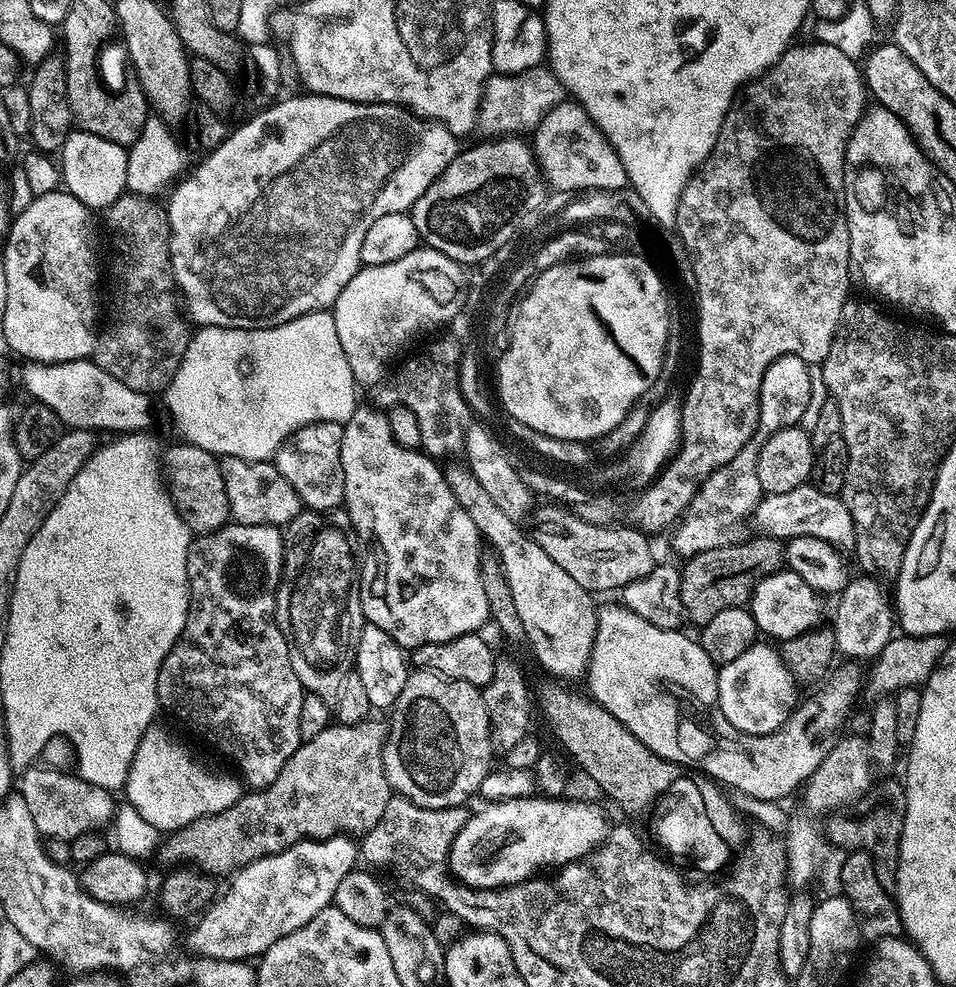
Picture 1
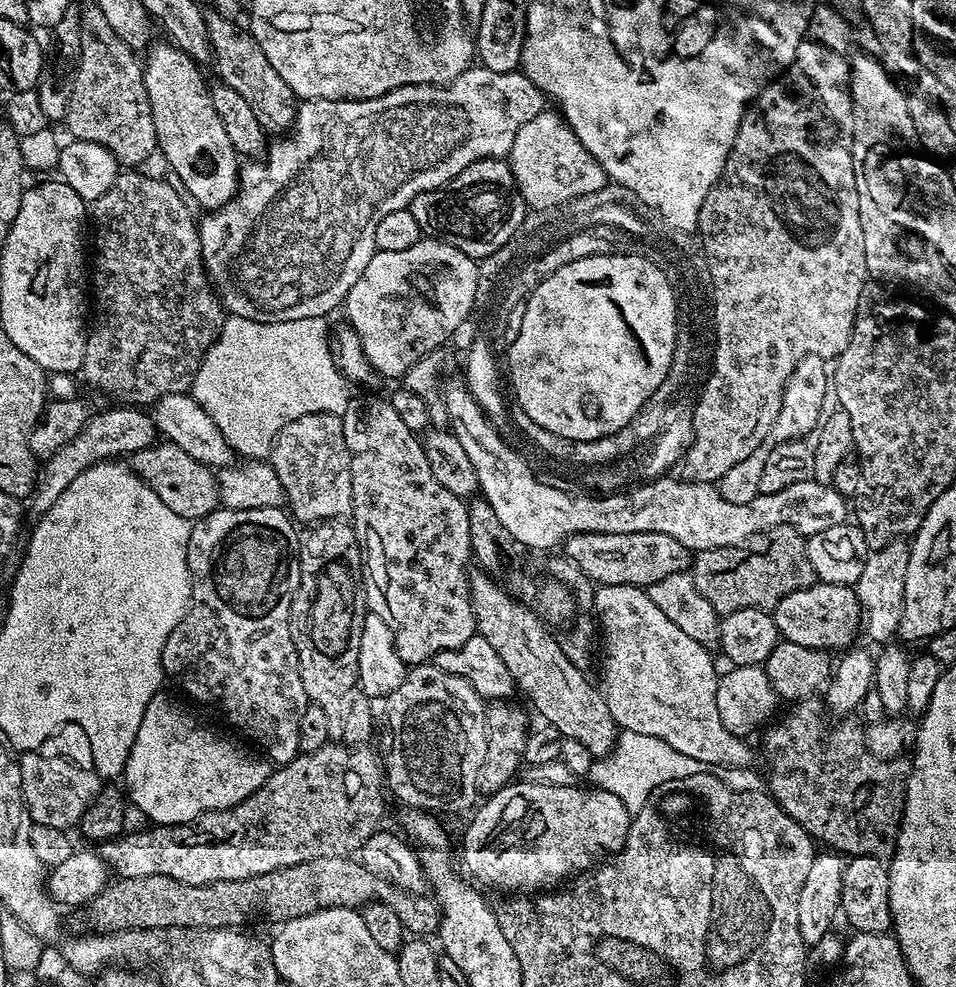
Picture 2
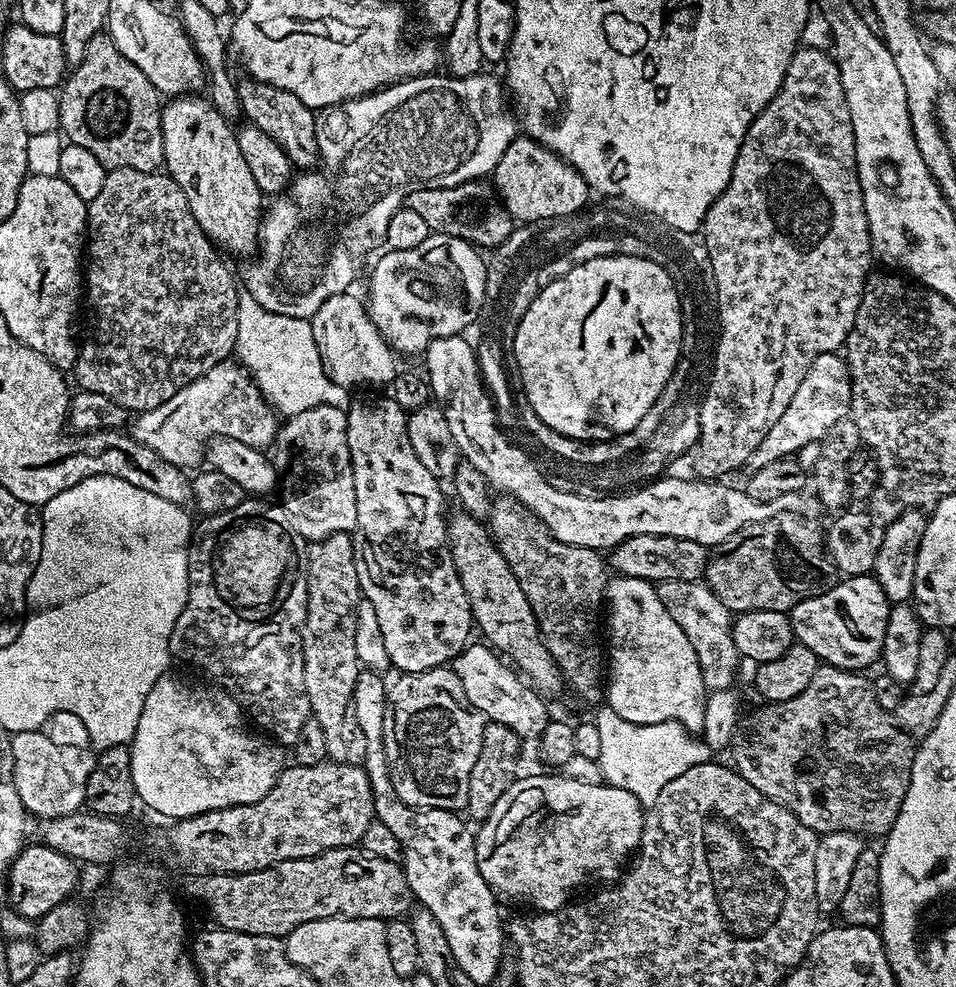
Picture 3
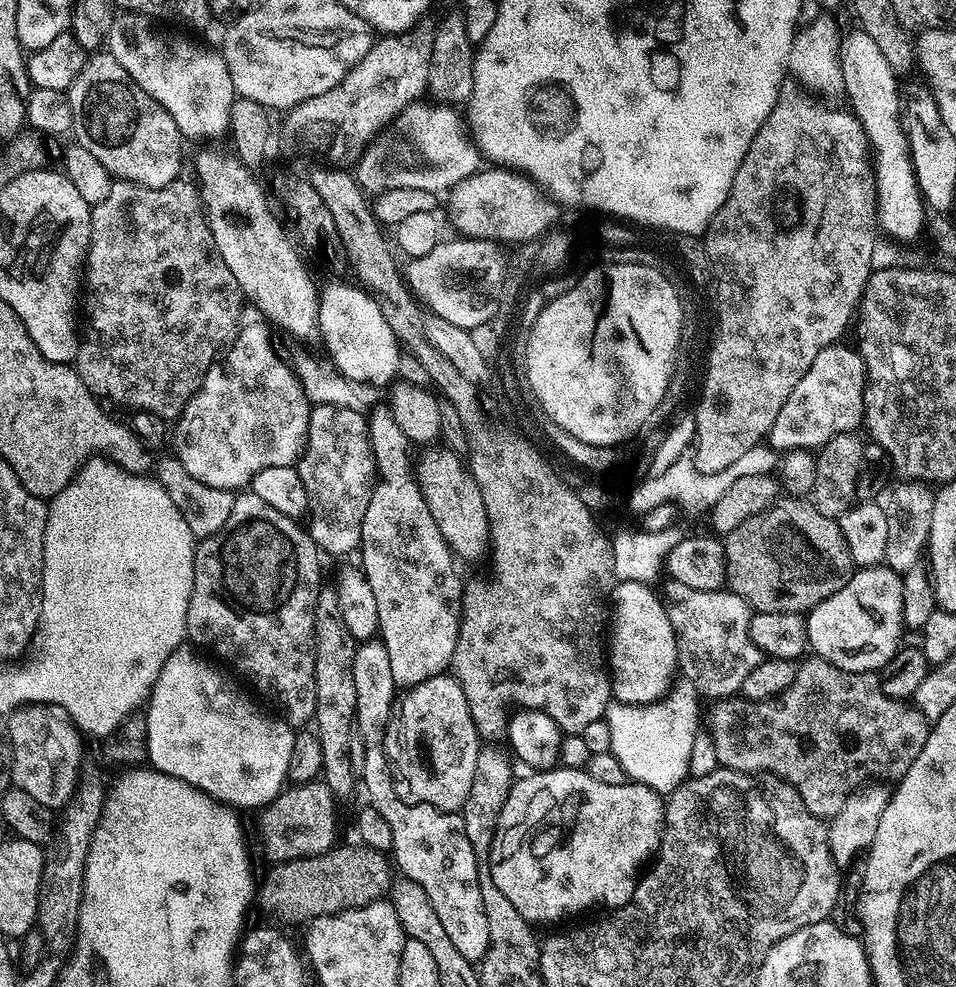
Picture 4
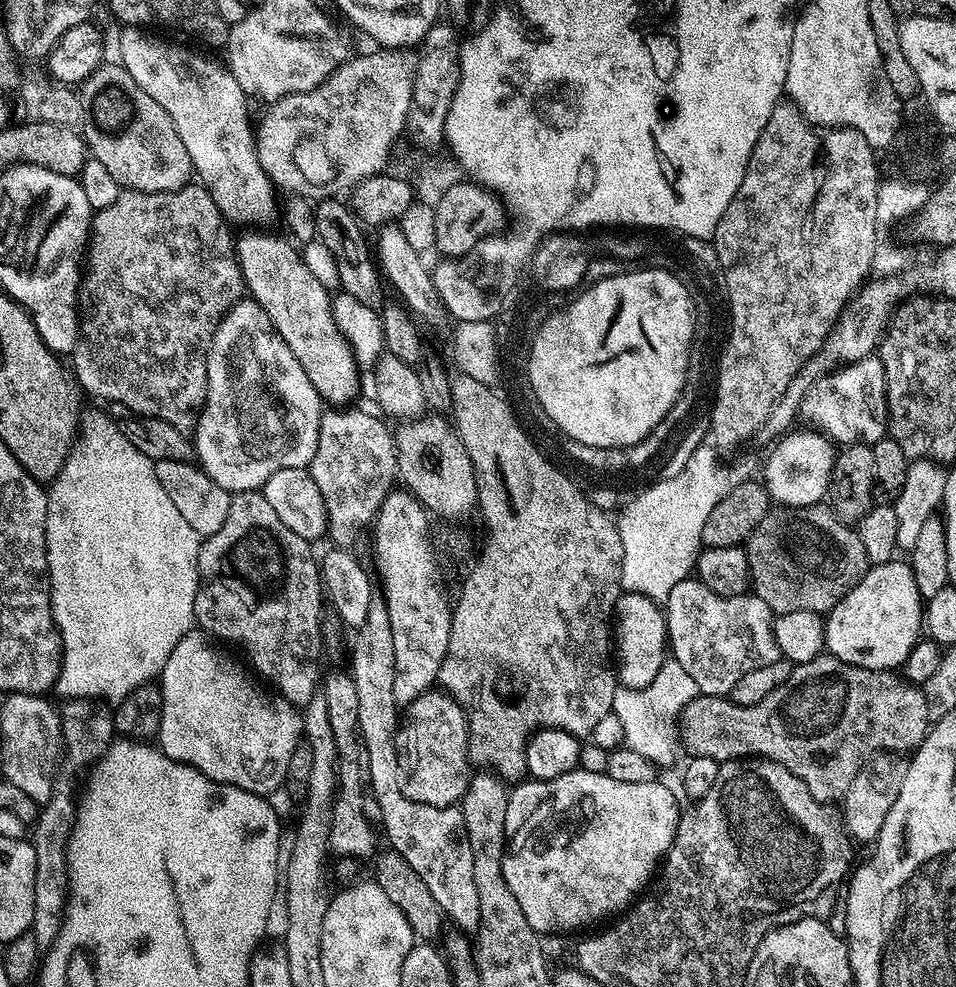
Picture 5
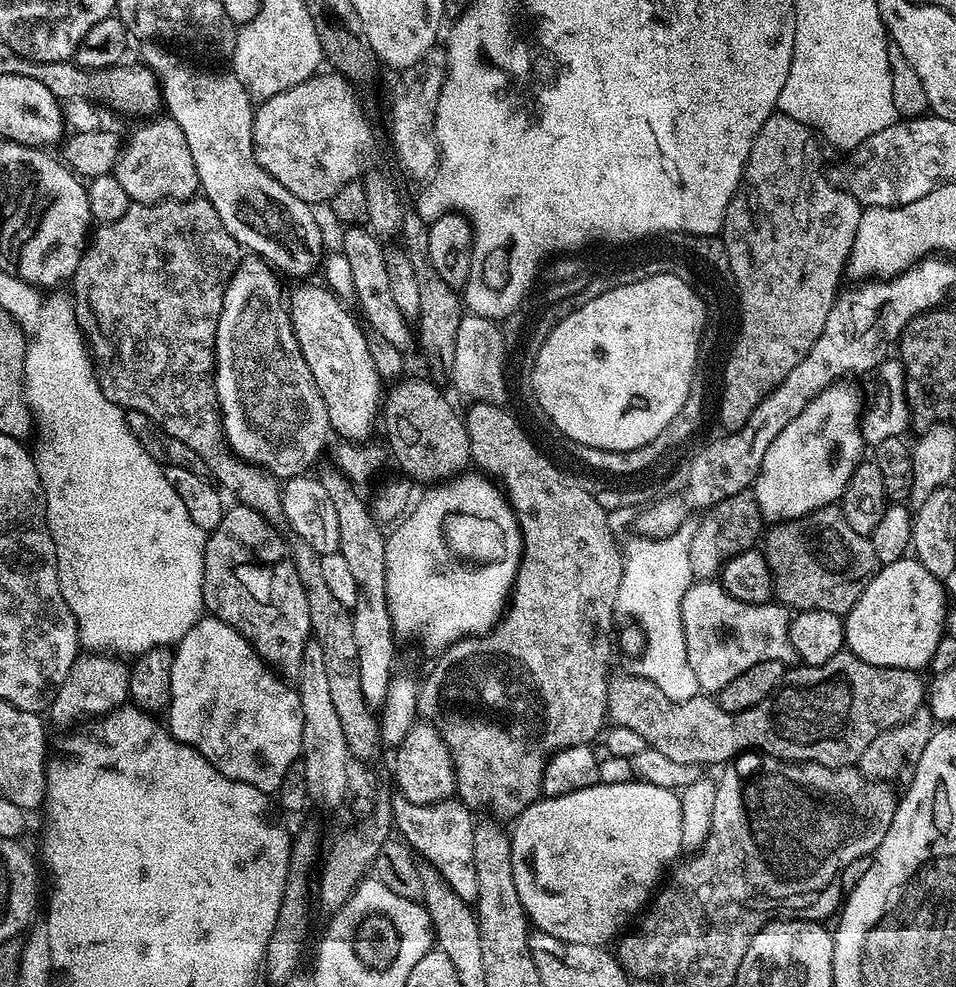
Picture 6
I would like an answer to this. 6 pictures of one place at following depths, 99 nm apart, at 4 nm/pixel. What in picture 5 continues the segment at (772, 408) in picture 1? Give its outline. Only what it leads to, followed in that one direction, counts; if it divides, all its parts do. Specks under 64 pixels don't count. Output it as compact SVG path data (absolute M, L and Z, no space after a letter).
M879 355L843 365L817 380L800 407L805 425L823 430L837 445L874 445L888 436L886 374Z

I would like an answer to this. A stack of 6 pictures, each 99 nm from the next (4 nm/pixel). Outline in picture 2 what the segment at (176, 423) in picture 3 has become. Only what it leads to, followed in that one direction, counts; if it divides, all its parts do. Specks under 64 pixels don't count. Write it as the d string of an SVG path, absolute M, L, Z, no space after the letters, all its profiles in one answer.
M112 406L105 412L89 415L86 426L82 426L82 434L74 438L74 442L66 442L62 450L58 450L54 455L47 457L39 469L36 484L32 487L30 503L36 514L42 514L58 502L62 490L78 478L80 472L85 472L91 464L103 464L113 458L120 458L125 454L141 452L144 448L151 448L157 443L158 433L156 423L152 421L151 415L147 411L136 406Z

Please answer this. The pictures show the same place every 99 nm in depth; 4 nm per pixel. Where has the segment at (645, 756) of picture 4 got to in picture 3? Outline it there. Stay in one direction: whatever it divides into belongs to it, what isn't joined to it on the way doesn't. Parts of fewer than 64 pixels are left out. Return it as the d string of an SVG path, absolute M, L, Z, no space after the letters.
M607 706L597 707L595 712L594 721L602 742L599 762L604 783L612 784L618 790L630 790L630 794L634 794L640 804L653 804L658 794L662 794L662 786L666 786L666 782L674 782L678 774L686 774L690 766L709 763L708 745L703 739L686 731L678 722L626 722L626 718L618 718L618 714L614 714L614 710Z

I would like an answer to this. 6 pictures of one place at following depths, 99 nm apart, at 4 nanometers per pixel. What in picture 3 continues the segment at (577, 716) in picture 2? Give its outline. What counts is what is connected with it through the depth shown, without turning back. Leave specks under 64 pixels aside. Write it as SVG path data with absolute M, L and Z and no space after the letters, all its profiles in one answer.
M456 510L453 516L451 513L447 517L447 522L448 549L452 555L454 570L458 570L462 590L466 590L466 598L470 602L473 625L478 629L478 632L485 636L481 637L501 657L507 658L515 665L520 675L525 677L537 692L551 698L559 688L563 689L565 687L564 678L560 675L560 667L556 665L556 659L552 656L544 635L540 633L540 624L536 620L534 610L530 606L518 578L514 578L514 570L510 570L506 558L502 558L496 541L492 538L491 531L481 521L475 520L473 516L468 516L463 510Z

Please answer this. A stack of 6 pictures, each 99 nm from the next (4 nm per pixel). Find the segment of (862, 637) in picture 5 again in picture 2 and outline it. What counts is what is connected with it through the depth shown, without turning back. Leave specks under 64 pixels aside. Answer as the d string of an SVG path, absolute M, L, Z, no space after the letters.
M817 582L808 588L794 590L776 603L774 615L781 637L790 642L798 642L798 646L844 650L855 641L852 639L856 635L859 637L862 632L856 589L846 584Z

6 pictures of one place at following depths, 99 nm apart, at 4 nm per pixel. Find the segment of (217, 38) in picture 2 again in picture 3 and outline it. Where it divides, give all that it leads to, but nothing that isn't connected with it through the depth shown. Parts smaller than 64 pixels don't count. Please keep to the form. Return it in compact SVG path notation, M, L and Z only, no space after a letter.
M251 78L240 80L236 88L240 110L246 117L247 123L264 130L282 148L293 167L310 170L319 165L320 151L316 137L317 113L307 108L302 98L290 94L290 90L282 90L278 86L270 86L266 82L258 82Z

